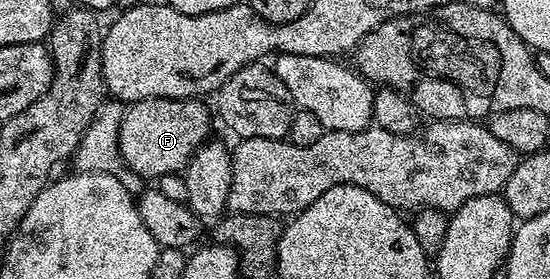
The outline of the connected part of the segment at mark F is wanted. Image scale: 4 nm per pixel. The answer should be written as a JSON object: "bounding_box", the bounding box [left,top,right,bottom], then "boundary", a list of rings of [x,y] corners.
{"bounding_box":[119,98,212,181],"boundary":[[[201,98],[197,99],[145,99],[139,103],[131,103],[125,108],[125,115],[122,124],[119,126],[119,151],[122,154],[122,162],[129,170],[145,177],[147,180],[156,181],[161,175],[169,175],[171,173],[185,172],[186,166],[189,165],[191,157],[199,151],[200,148],[211,138],[210,135],[210,115],[212,119],[212,111],[205,107]]]}

